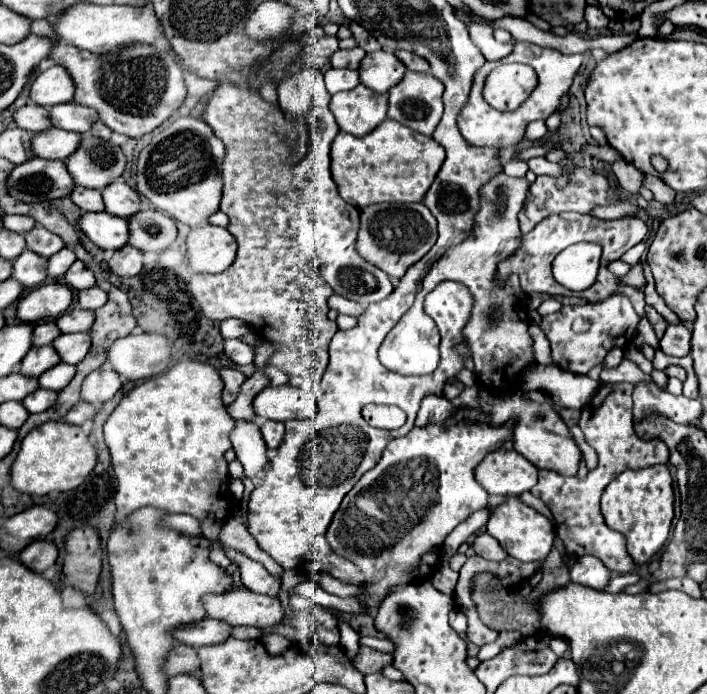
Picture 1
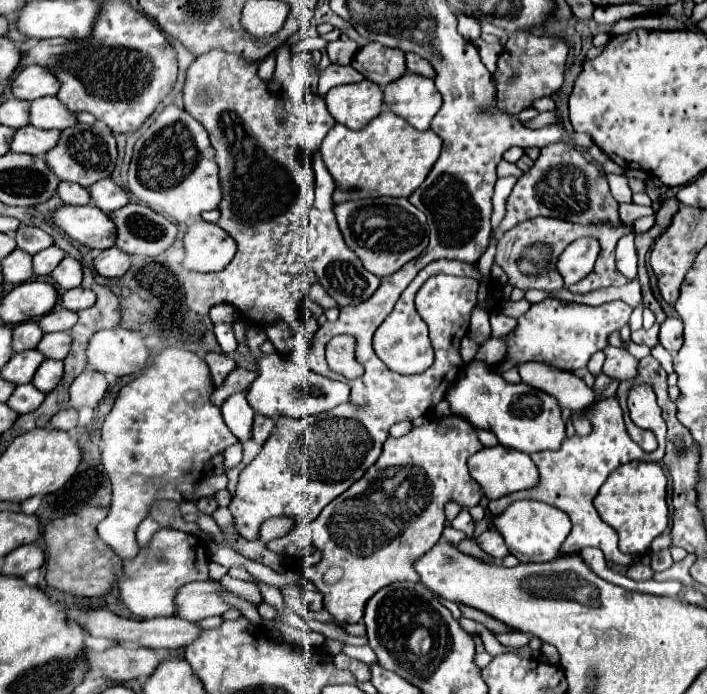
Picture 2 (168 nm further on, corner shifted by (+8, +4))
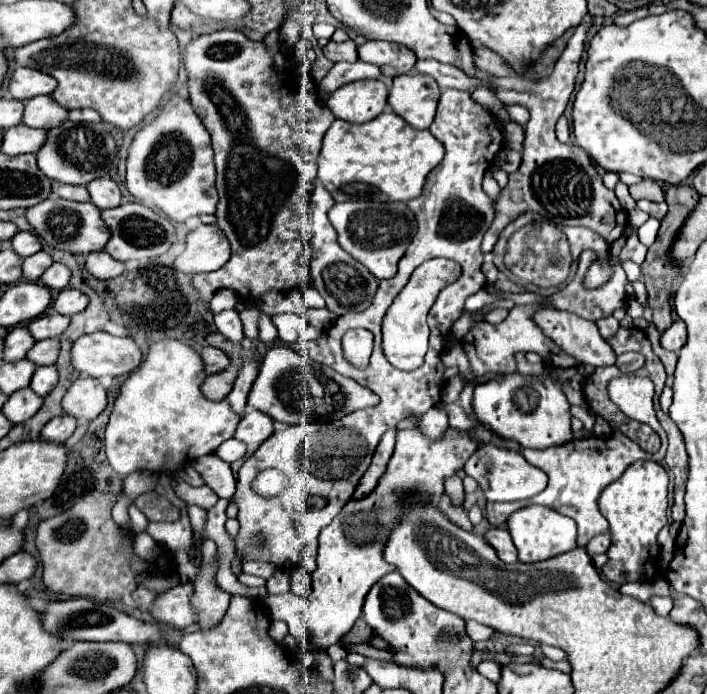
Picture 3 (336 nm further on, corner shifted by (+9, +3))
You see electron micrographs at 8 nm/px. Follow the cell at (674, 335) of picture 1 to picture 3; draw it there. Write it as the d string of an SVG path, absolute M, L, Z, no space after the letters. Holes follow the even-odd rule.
M675 321L665 333L661 333L661 345L667 349L667 351L679 351L687 341L687 329L685 329L685 323L683 321Z

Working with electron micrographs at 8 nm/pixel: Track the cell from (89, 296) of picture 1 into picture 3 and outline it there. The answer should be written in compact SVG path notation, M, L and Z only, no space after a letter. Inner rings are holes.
M63 289L57 295L57 299L53 303L53 309L57 313L61 313L61 315L69 315L71 317L71 315L83 311L87 307L87 303L89 303L89 297L85 293L77 291L77 289Z

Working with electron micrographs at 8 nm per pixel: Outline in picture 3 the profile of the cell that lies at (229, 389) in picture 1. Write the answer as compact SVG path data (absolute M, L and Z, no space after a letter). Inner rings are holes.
M205 347L201 351L201 359L205 363L205 373L207 375L215 375L215 373L221 373L223 369L229 367L229 357L221 351L221 349L215 349L215 347Z

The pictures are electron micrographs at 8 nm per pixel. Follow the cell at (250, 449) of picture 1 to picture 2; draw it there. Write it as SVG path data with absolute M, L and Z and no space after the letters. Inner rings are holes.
M236 392L232 394L228 400L224 400L222 408L222 416L226 426L232 430L232 434L246 444L250 440L250 428L252 428L252 420L254 420L254 410L250 408L248 400L246 400L246 392Z

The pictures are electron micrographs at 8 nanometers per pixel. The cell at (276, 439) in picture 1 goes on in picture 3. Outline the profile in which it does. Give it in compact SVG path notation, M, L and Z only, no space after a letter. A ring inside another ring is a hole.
M251 411L247 413L239 425L237 425L237 431L235 431L235 439L247 443L249 447L257 447L261 445L269 435L273 433L273 419L267 417L265 413L261 411Z

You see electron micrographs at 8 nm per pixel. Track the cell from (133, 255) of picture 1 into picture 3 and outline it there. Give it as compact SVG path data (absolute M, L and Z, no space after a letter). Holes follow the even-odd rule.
M95 251L87 255L87 263L85 263L87 271L97 277L97 279L115 279L125 271L125 263L115 261L107 251Z

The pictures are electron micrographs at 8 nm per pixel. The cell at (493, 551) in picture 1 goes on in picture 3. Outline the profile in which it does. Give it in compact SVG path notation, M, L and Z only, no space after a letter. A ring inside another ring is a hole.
M491 527L487 533L485 533L485 539L489 541L489 545L493 545L495 553L499 555L499 559L503 563L515 563L517 561L517 549L511 541L511 535L507 533L507 529L497 529L497 527Z

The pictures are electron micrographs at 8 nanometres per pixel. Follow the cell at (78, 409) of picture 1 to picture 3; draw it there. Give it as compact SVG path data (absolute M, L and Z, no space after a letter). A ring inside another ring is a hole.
M59 415L55 419L51 419L43 431L41 431L41 439L45 441L57 441L57 443L65 443L65 439L69 439L75 431L75 417L71 415Z

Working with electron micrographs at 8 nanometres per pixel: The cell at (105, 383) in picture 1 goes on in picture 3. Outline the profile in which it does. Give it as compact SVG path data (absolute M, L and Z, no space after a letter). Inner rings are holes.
M79 377L63 397L63 411L75 419L95 419L107 405L107 391L93 377Z

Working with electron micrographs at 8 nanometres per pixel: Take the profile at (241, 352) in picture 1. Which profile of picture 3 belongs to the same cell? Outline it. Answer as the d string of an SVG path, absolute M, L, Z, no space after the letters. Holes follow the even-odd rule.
M235 309L217 313L215 315L215 325L217 325L219 333L225 339L229 339L231 343L241 343L243 341L243 327L241 327L241 319L239 319Z

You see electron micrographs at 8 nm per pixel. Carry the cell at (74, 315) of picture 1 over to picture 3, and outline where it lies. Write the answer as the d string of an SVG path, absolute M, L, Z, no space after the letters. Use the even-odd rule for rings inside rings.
M51 313L51 315L43 315L33 319L27 329L31 331L31 335L39 341L39 339L49 339L49 337L59 337L69 325L69 317L59 315L59 313Z

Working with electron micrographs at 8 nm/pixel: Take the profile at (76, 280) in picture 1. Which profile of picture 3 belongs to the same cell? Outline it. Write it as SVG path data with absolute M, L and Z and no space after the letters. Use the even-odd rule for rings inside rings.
M53 263L43 275L41 275L41 281L49 287L49 289L65 289L71 281L71 271L67 265L63 263Z

